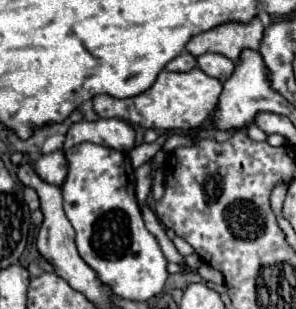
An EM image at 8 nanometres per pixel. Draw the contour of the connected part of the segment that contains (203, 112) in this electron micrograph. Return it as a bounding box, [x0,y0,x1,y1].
[92,68,222,130]

